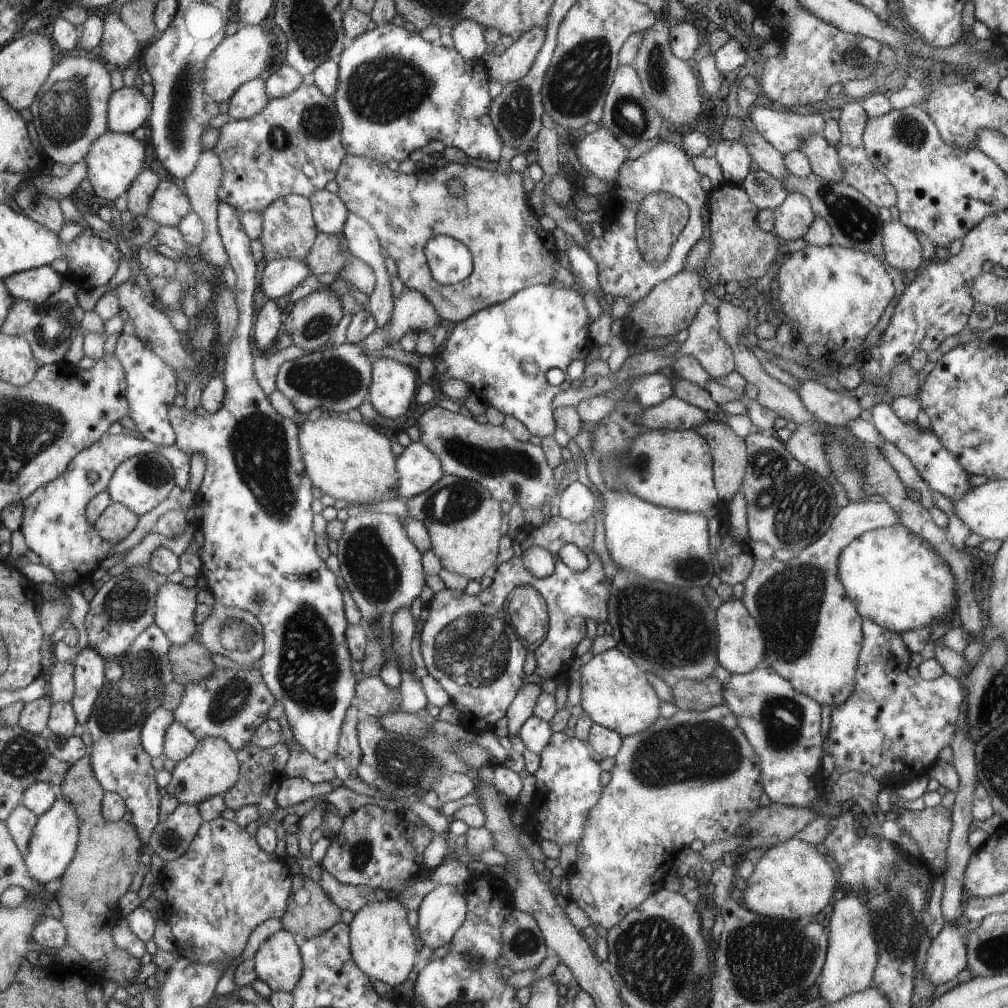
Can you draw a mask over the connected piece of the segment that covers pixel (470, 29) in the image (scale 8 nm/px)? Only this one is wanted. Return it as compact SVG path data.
M462 19L452 28L451 37L453 38L455 48L461 52L463 57L481 58L486 50L486 40L484 40L483 26L480 26L475 20Z

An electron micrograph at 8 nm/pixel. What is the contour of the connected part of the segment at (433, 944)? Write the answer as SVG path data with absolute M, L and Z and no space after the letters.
M438 885L418 907L420 940L431 949L448 944L469 912L465 893L452 885Z

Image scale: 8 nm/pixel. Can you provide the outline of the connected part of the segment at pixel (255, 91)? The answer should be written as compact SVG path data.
M258 77L249 80L230 98L227 113L231 119L249 119L262 111L269 100L265 80Z

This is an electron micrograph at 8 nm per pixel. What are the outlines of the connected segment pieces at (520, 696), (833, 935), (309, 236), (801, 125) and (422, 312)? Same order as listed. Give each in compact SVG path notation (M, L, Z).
M536 682L526 683L525 686L518 691L506 715L509 730L508 737L510 735L518 736L522 725L533 715L534 707L542 691L541 685Z
M848 893L835 902L829 927L829 954L822 966L819 993L828 1003L835 1003L870 987L879 962L879 944L875 939L870 908L854 893Z
M286 195L277 198L262 211L262 216L263 227L259 239L266 260L270 262L274 259L291 258L304 261L319 233L310 199L302 195Z
M755 105L746 112L757 131L782 155L798 151L808 135L820 134L827 115L801 115L791 110L775 111Z
M405 288L395 301L389 325L377 328L362 340L366 349L377 351L388 345L397 346L408 332L432 331L443 323L434 306L421 292Z

